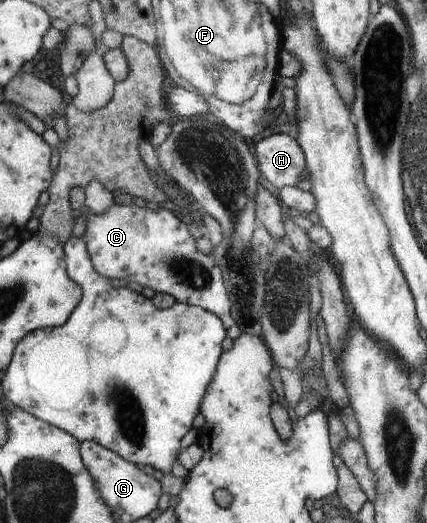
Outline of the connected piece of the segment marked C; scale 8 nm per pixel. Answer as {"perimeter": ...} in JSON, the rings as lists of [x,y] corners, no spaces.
{"perimeter":[[[113,203],[103,213],[95,214],[90,210],[87,214],[83,234],[84,245],[96,273],[109,279],[122,279],[130,286],[149,294],[163,293],[171,295],[177,302],[201,307],[222,320],[228,337],[234,339],[243,332],[232,317],[231,303],[221,269],[211,255],[204,255],[196,249],[196,241],[188,231],[188,222],[183,216],[174,210],[160,207],[153,211],[148,207],[139,207],[135,203],[130,205]]]}

